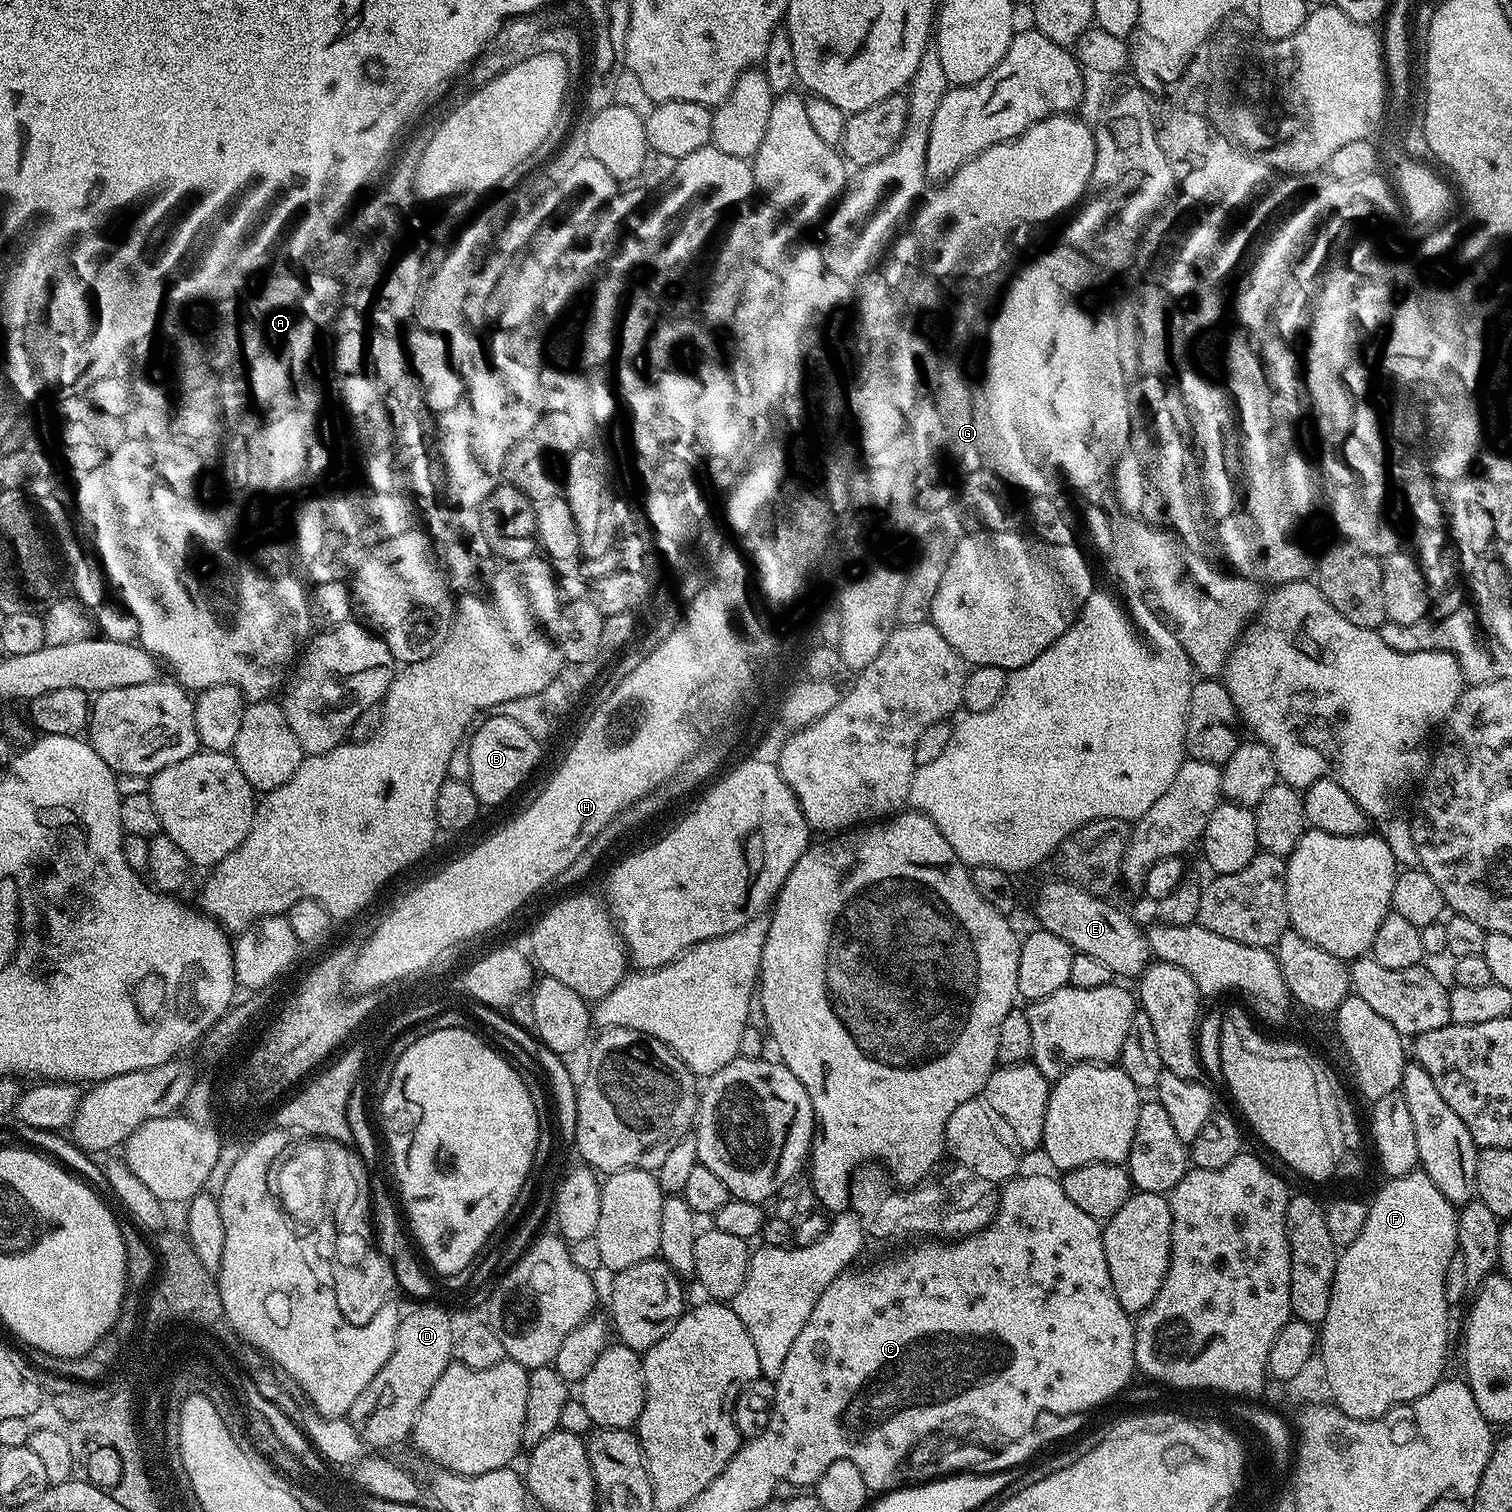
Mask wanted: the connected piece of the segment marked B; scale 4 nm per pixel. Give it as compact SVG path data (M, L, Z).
M514 718L481 719L479 724L471 733L472 740L470 736L467 741L468 780L481 805L500 804L535 770L542 744L526 730L522 730Z

